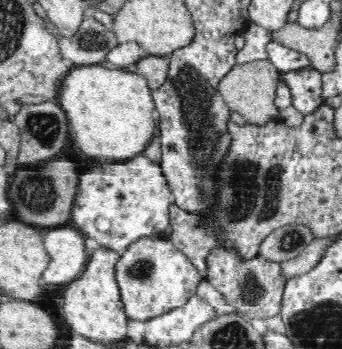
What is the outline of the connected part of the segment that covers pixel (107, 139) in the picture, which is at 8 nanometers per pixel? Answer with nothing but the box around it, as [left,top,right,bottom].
[57,65,158,163]

